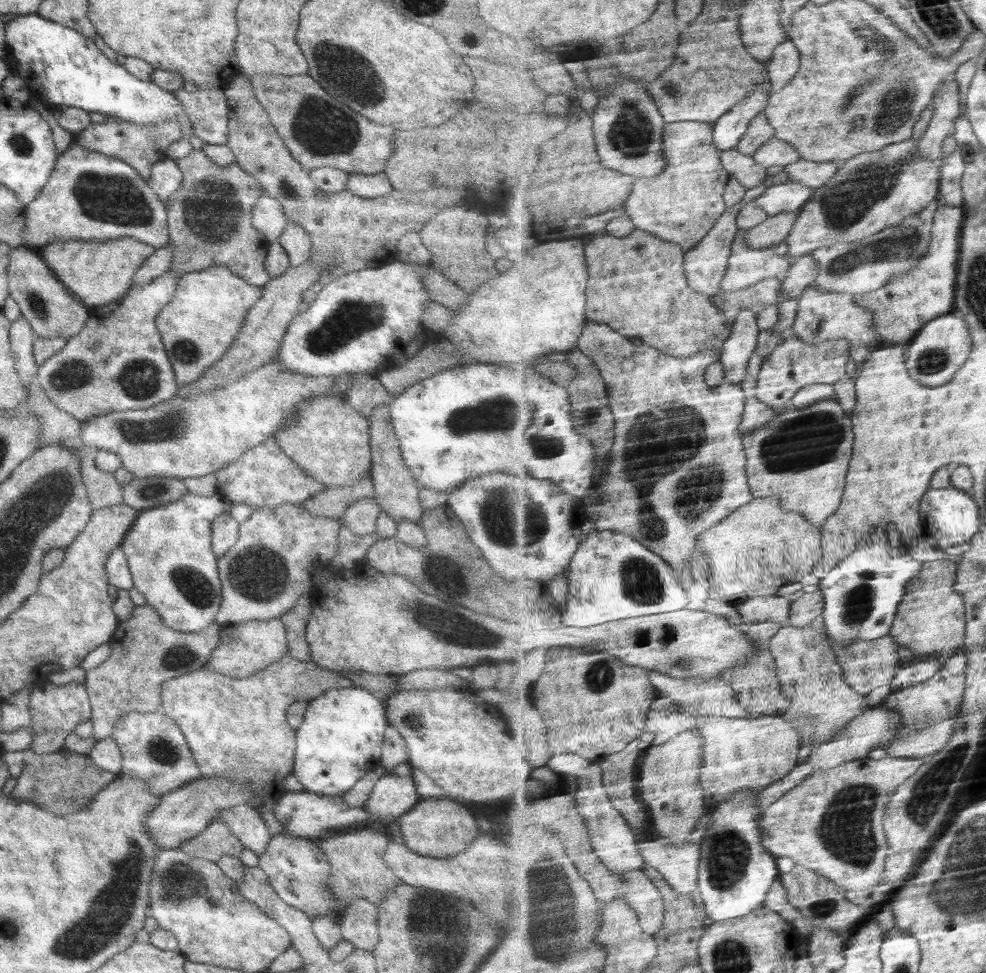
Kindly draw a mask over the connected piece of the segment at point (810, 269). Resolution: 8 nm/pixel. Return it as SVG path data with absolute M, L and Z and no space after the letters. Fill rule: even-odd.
M807 255L798 259L783 279L781 294L789 294L793 298L801 298L804 291L815 284L821 274L816 256Z

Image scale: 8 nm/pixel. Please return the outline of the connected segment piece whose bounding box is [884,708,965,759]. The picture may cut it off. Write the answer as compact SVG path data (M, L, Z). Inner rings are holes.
M962 711L950 720L941 722L933 727L904 735L891 740L891 744L884 748L890 757L894 758L931 758L944 750L952 742L956 725L965 714Z

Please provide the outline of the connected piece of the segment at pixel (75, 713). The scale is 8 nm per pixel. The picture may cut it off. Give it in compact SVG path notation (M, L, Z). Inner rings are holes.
M53 684L30 690L32 725L74 733L76 725L91 718L91 704L85 684Z

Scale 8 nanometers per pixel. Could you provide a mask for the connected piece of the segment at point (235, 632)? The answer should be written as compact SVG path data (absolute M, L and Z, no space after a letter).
M280 619L232 624L228 632L225 628L222 628L222 631L224 633L221 633L221 643L212 652L209 665L214 671L226 676L234 678L252 676L280 660L288 652L285 628Z

